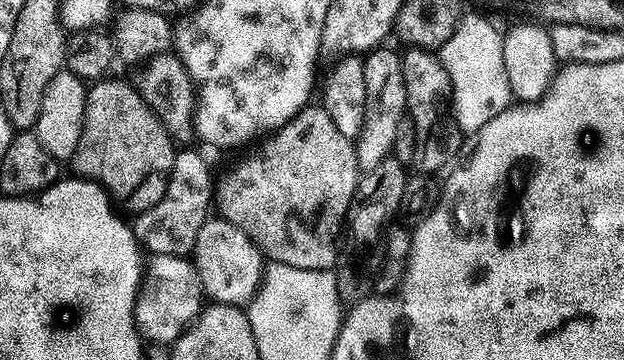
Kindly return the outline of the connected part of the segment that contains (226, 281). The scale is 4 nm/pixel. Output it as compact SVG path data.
M210 217L199 229L197 244L191 252L191 262L197 268L202 290L214 303L248 305L261 288L263 274L263 252L252 237L243 233L231 221Z

